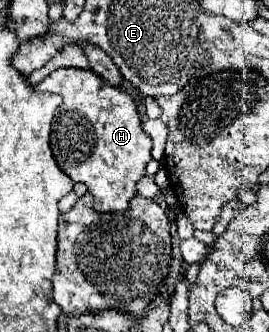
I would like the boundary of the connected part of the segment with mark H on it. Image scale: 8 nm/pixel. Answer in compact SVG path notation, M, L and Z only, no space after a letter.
M78 68L54 70L34 90L56 92L64 100L56 110L50 134L50 148L60 170L88 186L96 212L124 212L130 198L136 196L136 182L152 160L152 142L142 130L134 100L92 70Z

